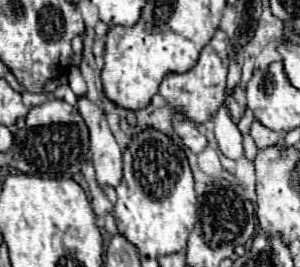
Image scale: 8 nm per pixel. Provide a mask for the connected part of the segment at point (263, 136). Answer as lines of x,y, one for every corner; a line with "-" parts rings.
253,119
249,133
255,139
255,143
257,143
259,149
265,149
269,145
275,145
275,143
279,143
283,139
283,133
277,133
277,131
271,131
271,129
263,127
257,119

